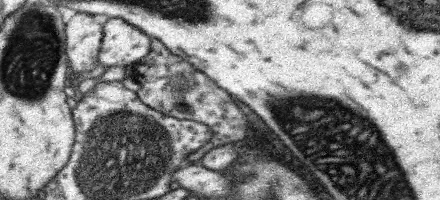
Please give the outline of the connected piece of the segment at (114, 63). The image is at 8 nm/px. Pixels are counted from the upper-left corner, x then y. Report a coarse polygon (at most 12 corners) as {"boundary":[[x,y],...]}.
{"boundary":[[121,18],[104,24],[101,67],[132,67],[154,38]]}

